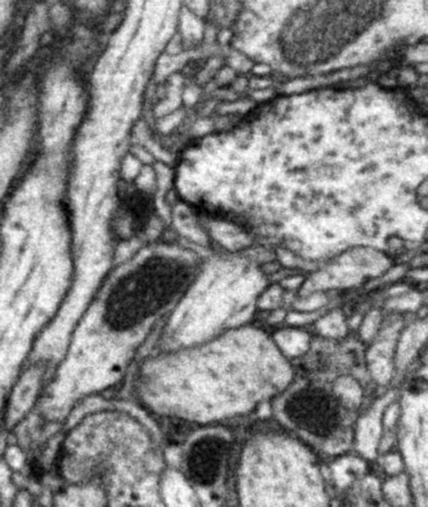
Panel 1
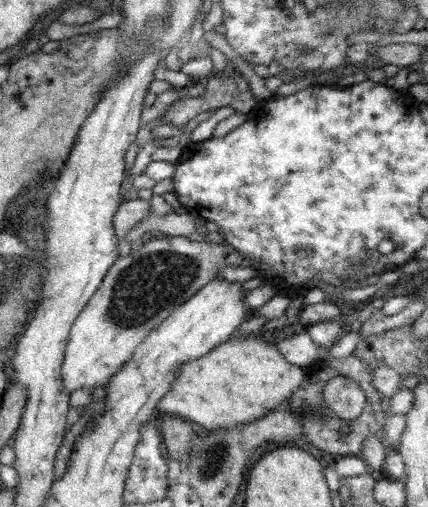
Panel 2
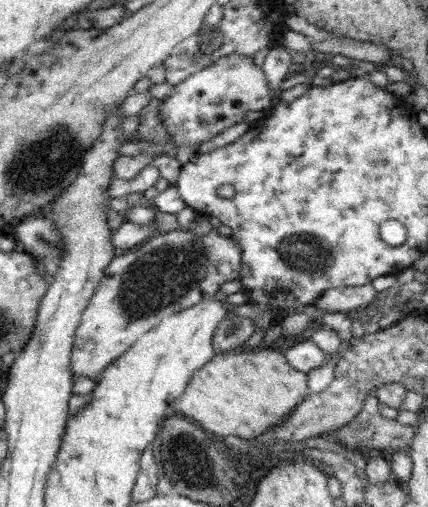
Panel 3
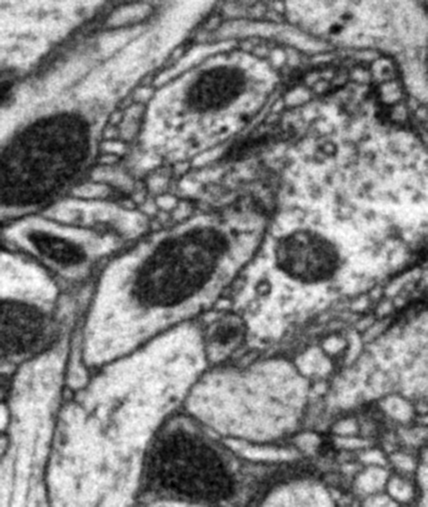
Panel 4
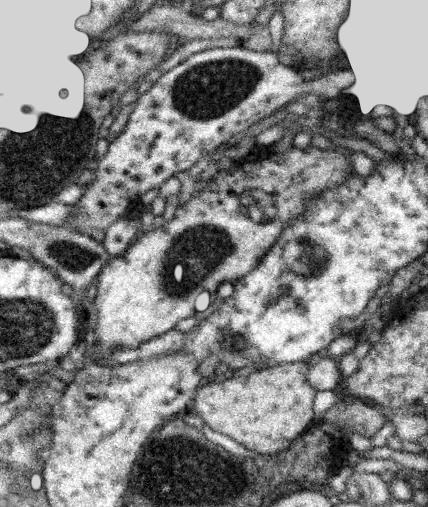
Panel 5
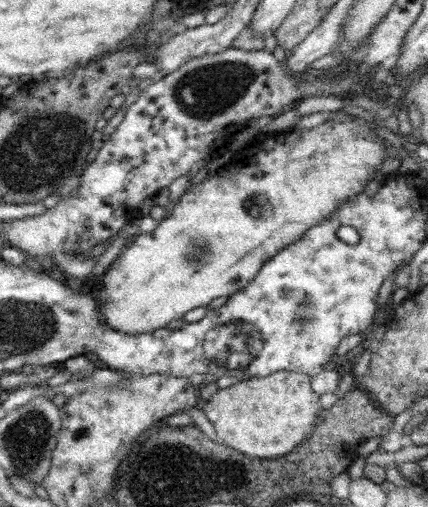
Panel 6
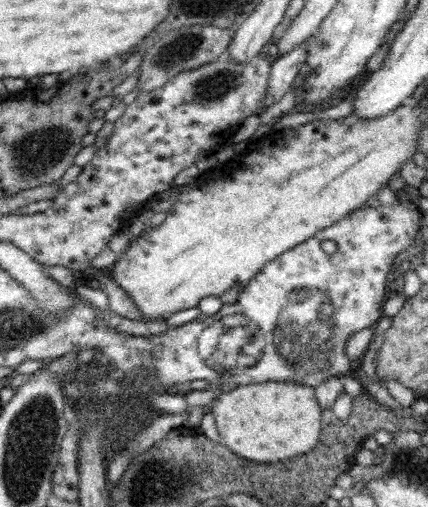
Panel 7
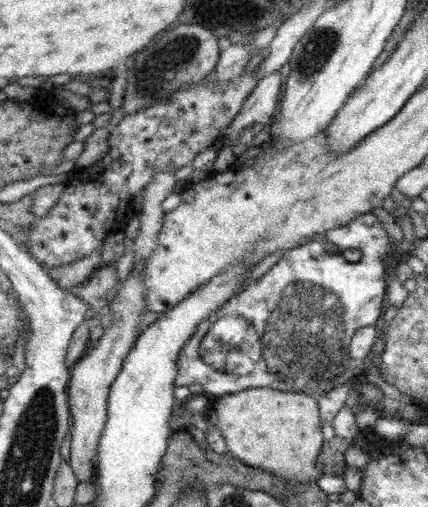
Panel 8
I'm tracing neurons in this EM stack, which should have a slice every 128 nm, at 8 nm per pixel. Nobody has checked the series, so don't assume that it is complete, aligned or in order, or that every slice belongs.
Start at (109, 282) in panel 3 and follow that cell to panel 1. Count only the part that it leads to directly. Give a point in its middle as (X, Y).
(136, 295)

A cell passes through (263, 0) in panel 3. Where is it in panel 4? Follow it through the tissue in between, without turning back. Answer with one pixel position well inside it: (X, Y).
(198, 53)

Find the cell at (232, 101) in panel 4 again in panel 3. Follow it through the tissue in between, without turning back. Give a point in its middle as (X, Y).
(197, 111)

